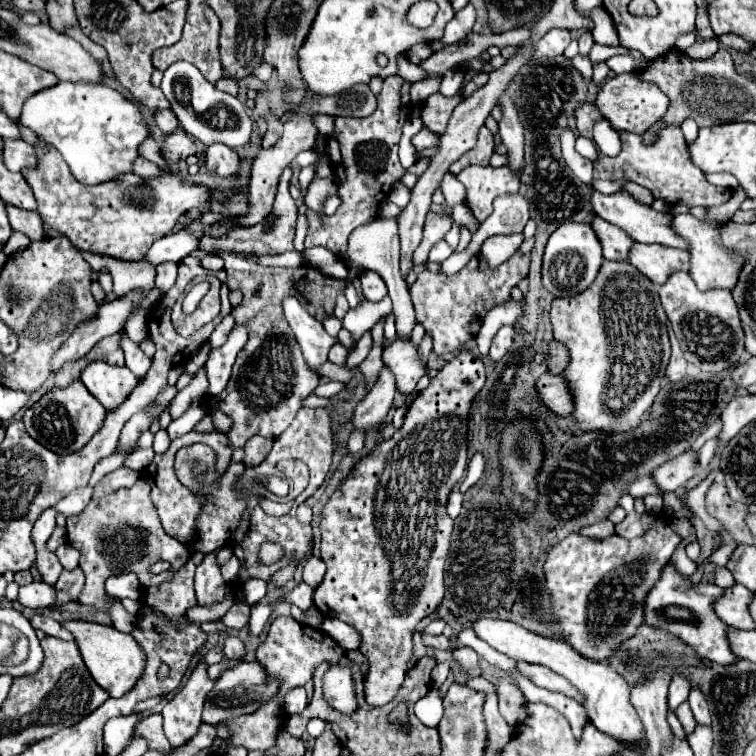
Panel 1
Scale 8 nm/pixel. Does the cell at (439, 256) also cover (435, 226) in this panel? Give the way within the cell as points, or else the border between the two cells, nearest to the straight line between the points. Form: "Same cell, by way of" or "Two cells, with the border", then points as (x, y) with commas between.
Two cells, with the border (428, 261), (429, 253), (433, 246), (444, 239)

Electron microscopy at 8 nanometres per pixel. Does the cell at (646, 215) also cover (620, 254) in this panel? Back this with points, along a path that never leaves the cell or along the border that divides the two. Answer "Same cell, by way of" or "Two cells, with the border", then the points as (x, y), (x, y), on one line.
Two cells, with the border (593, 213), (624, 230), (633, 241)

